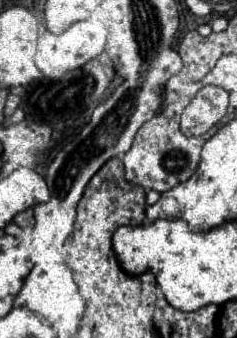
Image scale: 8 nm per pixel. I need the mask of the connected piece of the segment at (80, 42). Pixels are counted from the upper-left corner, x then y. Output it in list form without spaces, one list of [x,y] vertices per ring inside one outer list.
[[[84,20],[84,22],[76,22],[72,24],[66,32],[62,34],[50,34],[50,32],[44,32],[38,40],[38,46],[36,46],[36,56],[34,56],[34,62],[38,66],[38,70],[44,74],[44,76],[52,76],[52,72],[70,72],[70,70],[76,70],[80,68],[82,64],[86,64],[88,60],[96,58],[102,54],[104,46],[106,46],[106,38],[108,38],[108,30],[102,26],[102,24],[96,24],[96,20]]]

